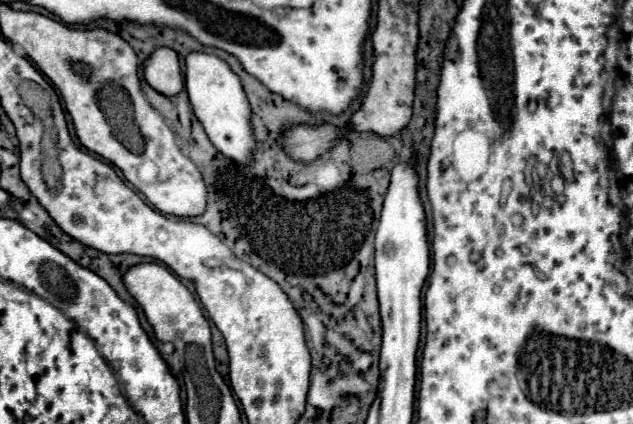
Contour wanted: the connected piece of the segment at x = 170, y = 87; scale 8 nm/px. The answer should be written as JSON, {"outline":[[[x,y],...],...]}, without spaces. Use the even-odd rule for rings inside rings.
{"outline":[[[158,48],[146,60],[146,80],[154,90],[166,96],[178,94],[184,88],[184,80],[176,52],[170,48]]]}

